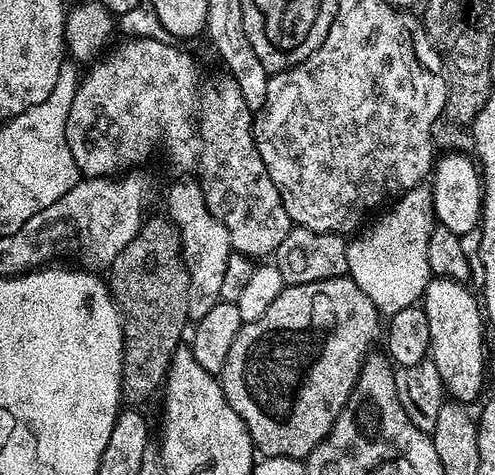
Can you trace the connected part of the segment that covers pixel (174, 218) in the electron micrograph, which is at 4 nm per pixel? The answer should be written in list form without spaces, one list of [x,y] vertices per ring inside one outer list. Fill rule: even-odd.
[[[196,179],[177,181],[169,189],[167,216],[176,225],[181,236],[181,253],[189,269],[189,319],[196,323],[221,300],[223,275],[227,271],[227,259],[235,252],[227,227],[209,210],[201,182]]]

